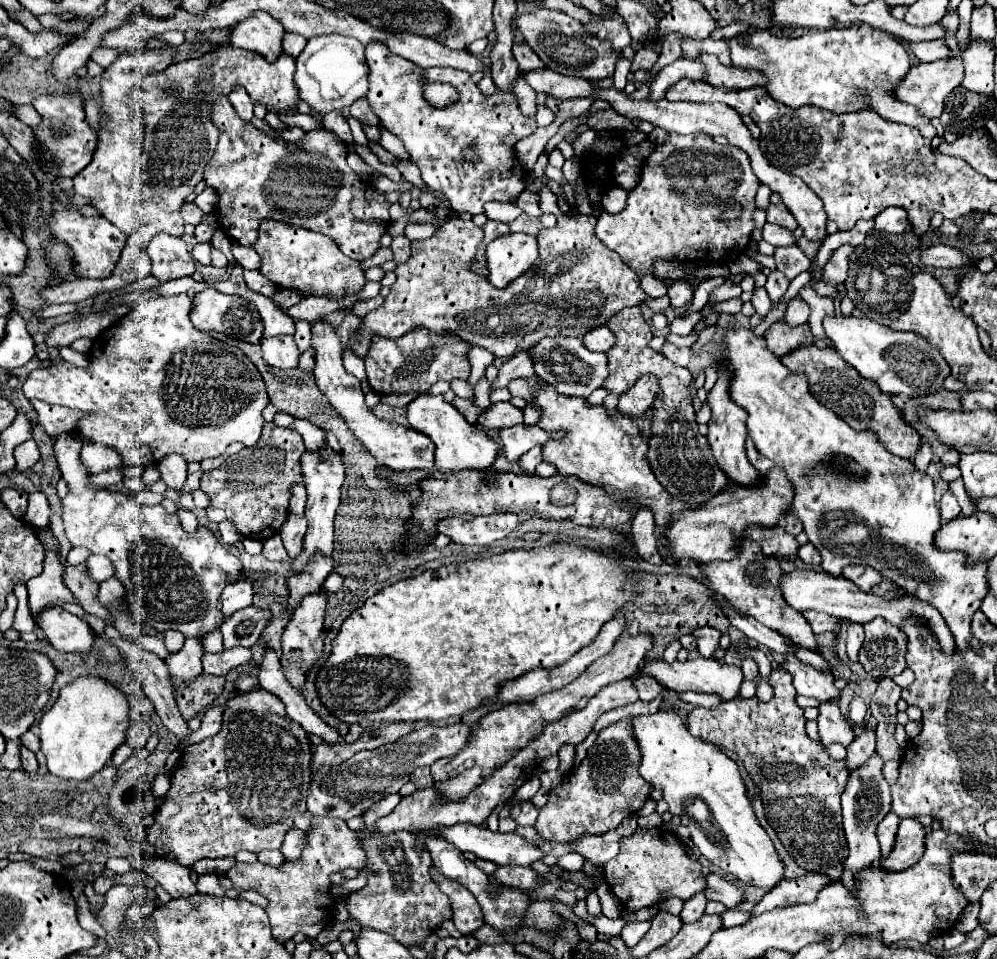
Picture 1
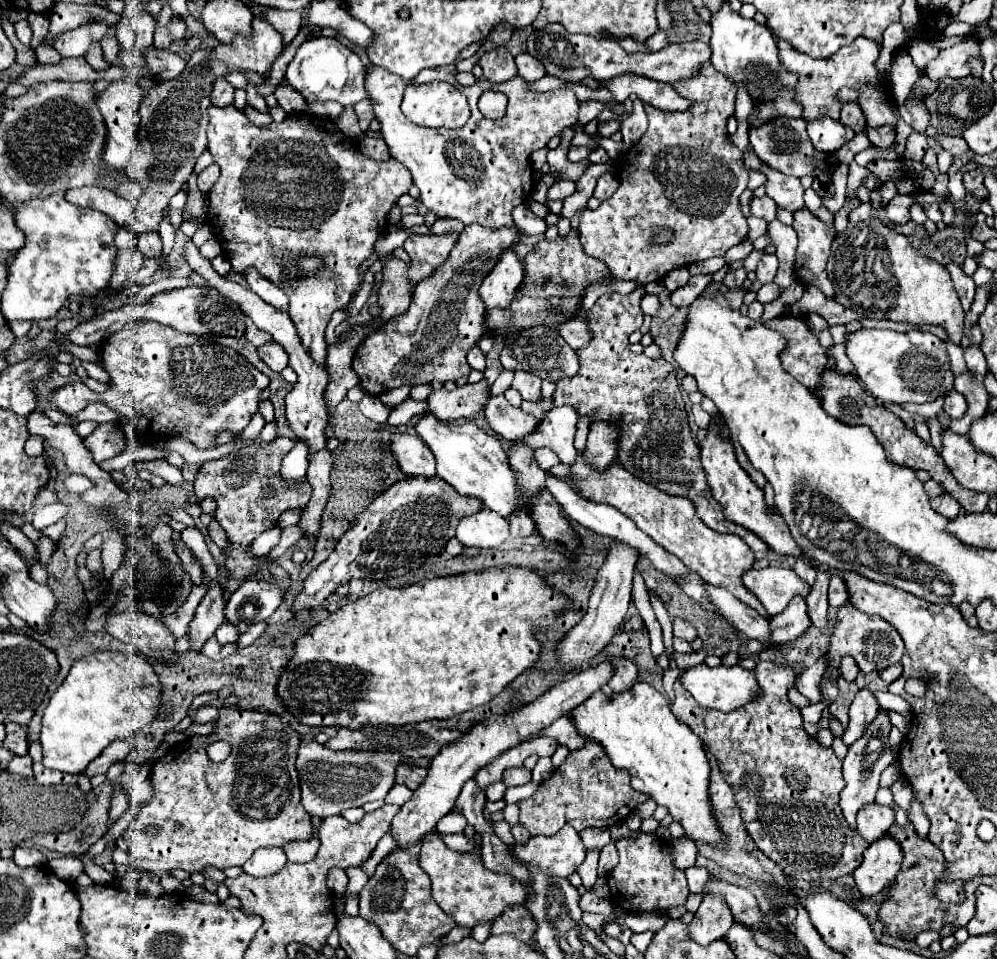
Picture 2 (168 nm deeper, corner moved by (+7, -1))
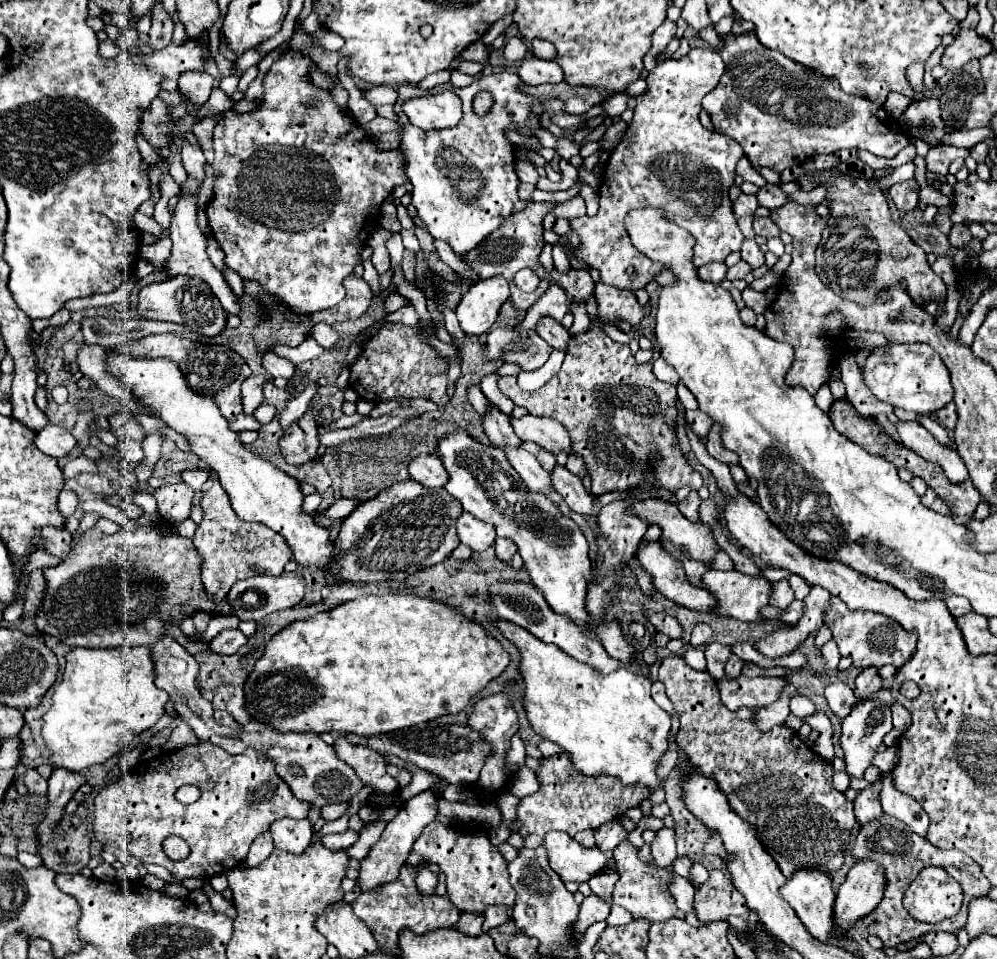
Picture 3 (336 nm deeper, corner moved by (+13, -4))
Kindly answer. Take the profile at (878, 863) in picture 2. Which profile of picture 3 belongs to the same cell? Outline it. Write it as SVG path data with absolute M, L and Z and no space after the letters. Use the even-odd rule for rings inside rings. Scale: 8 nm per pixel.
M871 860L855 862L835 898L835 932L847 934L859 918L873 912L883 898L883 888L885 878L879 864Z

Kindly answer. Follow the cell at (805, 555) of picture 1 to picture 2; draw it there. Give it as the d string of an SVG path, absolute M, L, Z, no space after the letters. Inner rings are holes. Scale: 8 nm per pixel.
M801 557L801 561L795 563L795 573L809 585L813 585L815 581L815 569L809 565L809 561L805 561L805 557Z

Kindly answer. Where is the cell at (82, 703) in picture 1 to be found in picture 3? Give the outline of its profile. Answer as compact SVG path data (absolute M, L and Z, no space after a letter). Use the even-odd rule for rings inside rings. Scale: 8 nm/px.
M73 648L67 654L67 666L63 672L61 684L53 692L53 704L43 716L43 738L49 746L51 766L67 768L73 772L85 770L95 764L105 764L113 754L123 750L135 736L149 730L165 712L169 694L155 686L155 660L151 648L111 648L111 650L91 650L91 648Z

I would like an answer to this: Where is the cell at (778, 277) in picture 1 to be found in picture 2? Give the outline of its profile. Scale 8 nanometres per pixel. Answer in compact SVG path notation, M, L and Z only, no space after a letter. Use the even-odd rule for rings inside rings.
M763 255L759 265L757 265L757 281L761 281L763 285L765 283L773 283L775 275L777 275L777 267L779 267L779 261L775 255Z

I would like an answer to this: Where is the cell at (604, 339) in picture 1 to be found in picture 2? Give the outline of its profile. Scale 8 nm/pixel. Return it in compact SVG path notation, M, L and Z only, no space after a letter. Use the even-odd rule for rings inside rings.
M577 317L573 321L567 321L565 325L559 327L559 333L567 341L567 345L571 345L573 349L581 349L591 341L589 323L585 317Z

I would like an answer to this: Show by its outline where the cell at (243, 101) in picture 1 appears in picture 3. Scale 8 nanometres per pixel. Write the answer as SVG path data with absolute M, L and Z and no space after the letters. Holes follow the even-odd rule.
M183 72L177 80L177 90L193 104L205 104L213 88L213 76L207 72Z

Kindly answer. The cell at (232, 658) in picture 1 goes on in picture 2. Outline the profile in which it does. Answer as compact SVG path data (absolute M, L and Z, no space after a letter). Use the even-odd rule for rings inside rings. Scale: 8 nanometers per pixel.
M211 637L211 639L203 645L203 649L201 649L201 653L203 653L205 657L215 659L215 661L219 661L219 659L231 655L233 651L235 651L235 645L233 645L233 643L231 643L231 645L219 645L215 637Z

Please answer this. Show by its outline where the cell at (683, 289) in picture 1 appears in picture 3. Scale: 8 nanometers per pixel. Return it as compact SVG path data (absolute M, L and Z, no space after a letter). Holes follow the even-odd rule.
M711 262L711 264L705 264L703 268L699 268L699 278L705 280L705 282L721 282L727 274L727 266L723 262Z

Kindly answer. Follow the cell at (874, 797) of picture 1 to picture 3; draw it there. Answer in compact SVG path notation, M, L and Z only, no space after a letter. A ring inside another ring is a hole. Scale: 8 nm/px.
M865 698L859 700L851 714L843 720L843 736L841 736L841 748L845 750L845 762L847 762L847 774L861 778L863 770L871 766L871 758L875 756L875 748L881 746L883 736L893 728L891 724L891 710L889 704L877 698Z

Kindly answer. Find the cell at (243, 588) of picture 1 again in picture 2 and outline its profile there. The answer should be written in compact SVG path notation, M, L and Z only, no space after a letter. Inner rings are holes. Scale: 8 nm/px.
M217 581L209 583L207 595L201 599L199 607L195 609L195 617L189 623L189 649L191 651L201 651L201 645L209 637L215 635L217 627L225 621L225 595L223 589Z

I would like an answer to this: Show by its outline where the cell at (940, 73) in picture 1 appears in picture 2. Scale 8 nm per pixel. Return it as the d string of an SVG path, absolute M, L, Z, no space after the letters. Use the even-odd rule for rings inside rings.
M963 41L955 47L939 51L939 55L931 63L927 63L923 73L925 73L925 77L929 77L931 81L937 81L937 83L943 79L961 79L971 73L967 59L977 53L979 53L977 41Z

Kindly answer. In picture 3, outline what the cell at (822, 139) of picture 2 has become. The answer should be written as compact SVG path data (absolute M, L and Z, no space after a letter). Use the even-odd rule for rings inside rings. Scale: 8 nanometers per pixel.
M753 32L745 36L727 34L723 38L723 48L719 50L719 54L725 62L725 74L721 76L717 88L703 98L703 108L711 116L713 130L735 138L755 170L767 166L775 172L783 172L789 166L805 162L813 154L835 154L843 148L867 150L881 158L893 158L901 148L909 144L899 128L899 122L895 122L895 118L883 106L877 106L859 96L845 94L839 88L837 80L831 80L831 84L823 84L823 80L807 76L807 68L789 60L781 52L765 48Z

